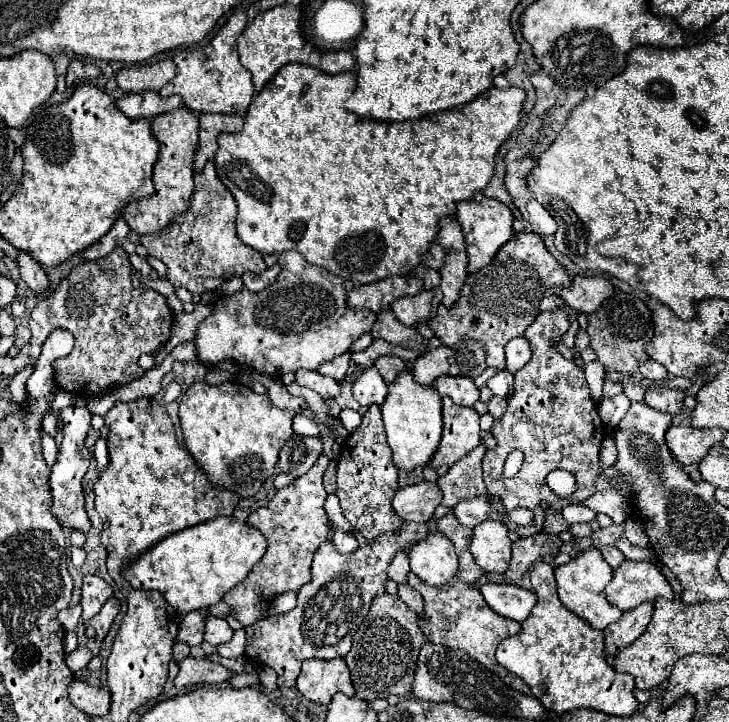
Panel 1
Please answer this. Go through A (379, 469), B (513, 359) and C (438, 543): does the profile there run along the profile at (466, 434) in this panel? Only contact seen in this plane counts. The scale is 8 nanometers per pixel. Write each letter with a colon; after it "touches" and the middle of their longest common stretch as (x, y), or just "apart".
A: apart
B: apart
C: apart

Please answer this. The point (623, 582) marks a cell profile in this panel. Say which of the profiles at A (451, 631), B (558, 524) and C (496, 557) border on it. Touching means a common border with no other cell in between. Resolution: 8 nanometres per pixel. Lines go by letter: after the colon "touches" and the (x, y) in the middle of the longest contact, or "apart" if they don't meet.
A: apart
B: apart
C: apart

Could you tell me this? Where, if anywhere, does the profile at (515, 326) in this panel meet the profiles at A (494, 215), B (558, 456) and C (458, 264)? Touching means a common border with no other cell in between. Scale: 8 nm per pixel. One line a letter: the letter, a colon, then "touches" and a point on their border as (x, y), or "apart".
A: touches (492, 258)
B: touches (550, 310)
C: touches (459, 295)

